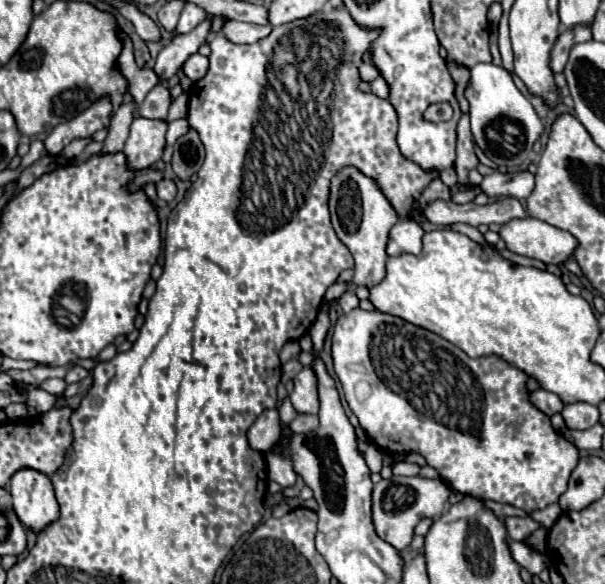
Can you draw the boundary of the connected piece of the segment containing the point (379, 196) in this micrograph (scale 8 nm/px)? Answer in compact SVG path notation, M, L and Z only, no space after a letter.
M343 168L331 180L329 210L331 210L335 234L355 258L353 286L367 286L367 288L377 286L385 278L387 236L389 236L389 230L399 220L393 206L387 202L387 198L377 188L377 184L373 184L373 180L369 180L367 176L361 176L357 168Z

